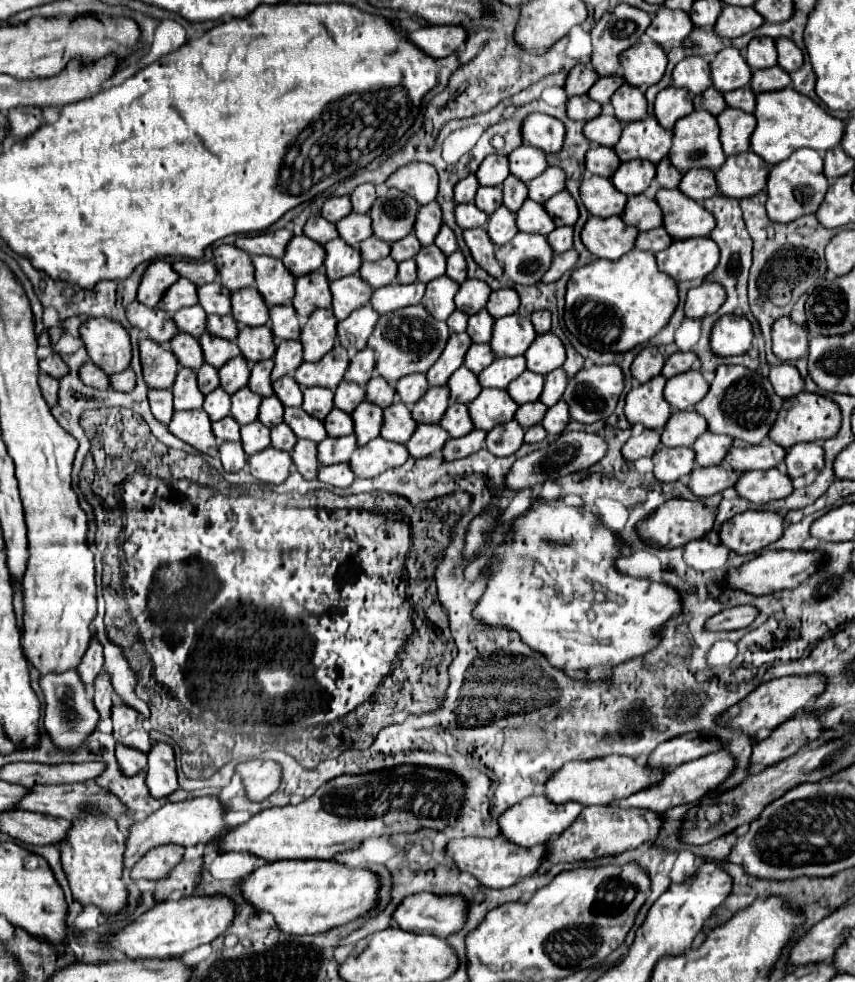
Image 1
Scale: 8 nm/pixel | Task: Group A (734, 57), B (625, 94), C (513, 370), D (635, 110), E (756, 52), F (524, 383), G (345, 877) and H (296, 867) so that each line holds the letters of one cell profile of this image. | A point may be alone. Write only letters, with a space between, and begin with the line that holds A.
A
B D
C
E
F
G H

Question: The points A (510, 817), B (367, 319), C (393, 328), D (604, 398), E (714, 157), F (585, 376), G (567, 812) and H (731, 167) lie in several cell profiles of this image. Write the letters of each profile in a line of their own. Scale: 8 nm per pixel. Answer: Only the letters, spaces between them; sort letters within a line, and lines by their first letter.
A G
B
C
D F
E
H

